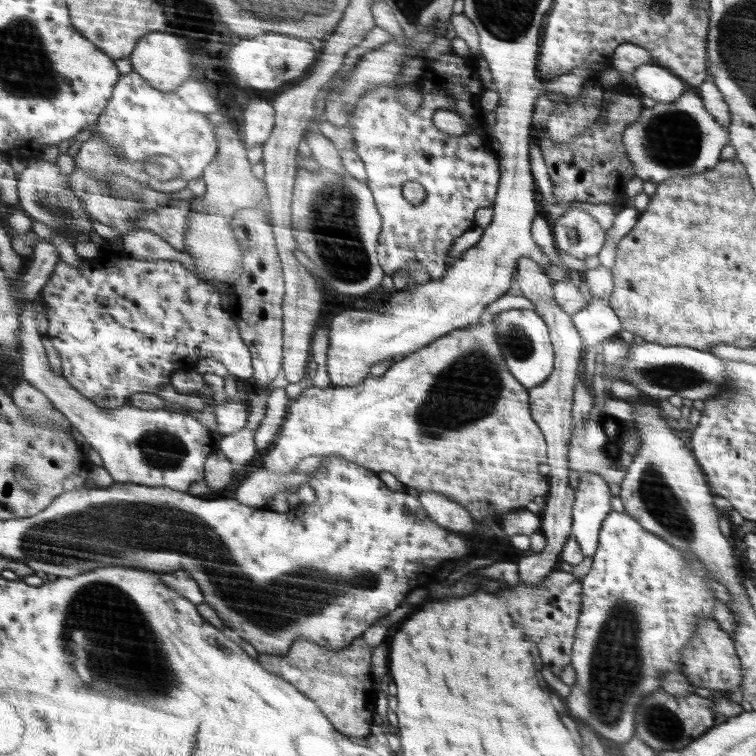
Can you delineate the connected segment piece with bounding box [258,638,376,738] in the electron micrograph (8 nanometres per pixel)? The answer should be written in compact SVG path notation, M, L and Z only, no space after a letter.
M298 638L294 646L290 646L289 653L285 656L274 656L258 653L258 662L266 666L266 670L274 670L274 674L282 674L282 678L290 678L294 686L302 686L310 698L314 698L342 734L350 734L351 737L367 738L370 735L370 726L374 722L374 708L376 708L376 694L374 694L374 682L372 682L372 650L364 642L364 638L356 638L350 646L332 652L328 648L322 648L310 640Z

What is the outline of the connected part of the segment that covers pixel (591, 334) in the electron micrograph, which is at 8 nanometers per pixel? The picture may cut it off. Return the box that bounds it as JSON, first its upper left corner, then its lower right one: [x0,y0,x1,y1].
[571,299,623,347]

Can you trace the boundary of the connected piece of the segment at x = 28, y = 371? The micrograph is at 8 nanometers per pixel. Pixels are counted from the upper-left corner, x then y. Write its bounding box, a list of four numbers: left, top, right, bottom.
[20,298,216,491]

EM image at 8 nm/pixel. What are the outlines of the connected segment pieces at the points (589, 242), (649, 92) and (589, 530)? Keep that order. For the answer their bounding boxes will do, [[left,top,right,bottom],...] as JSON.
[[553,205,605,260],[632,62,689,103],[571,472,613,556]]

